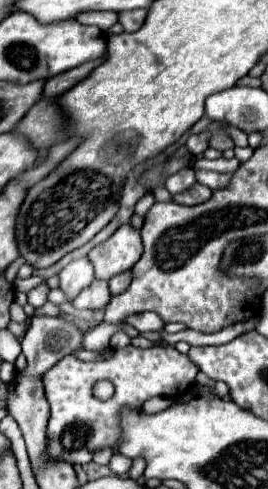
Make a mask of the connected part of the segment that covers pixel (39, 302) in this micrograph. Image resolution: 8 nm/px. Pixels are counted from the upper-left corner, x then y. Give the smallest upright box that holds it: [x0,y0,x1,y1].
[27,282,49,308]

